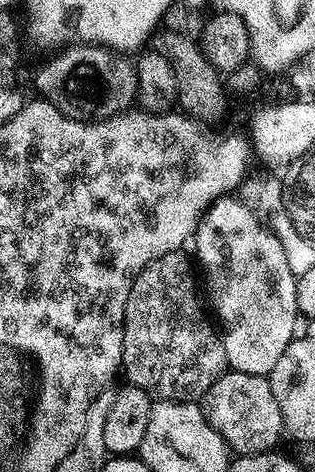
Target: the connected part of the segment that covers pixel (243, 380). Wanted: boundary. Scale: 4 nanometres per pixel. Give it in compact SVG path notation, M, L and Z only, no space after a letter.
M230 370L221 374L204 395L204 409L208 424L220 434L235 455L264 454L284 438L284 427L280 416L280 404L272 396L269 377L261 374L245 374Z

